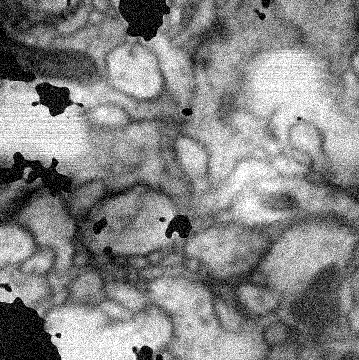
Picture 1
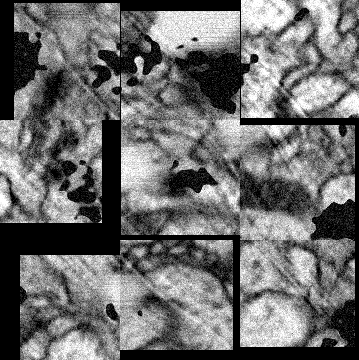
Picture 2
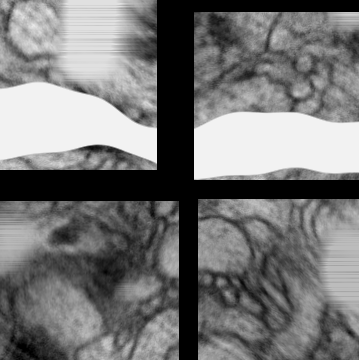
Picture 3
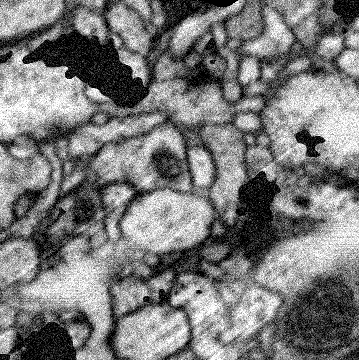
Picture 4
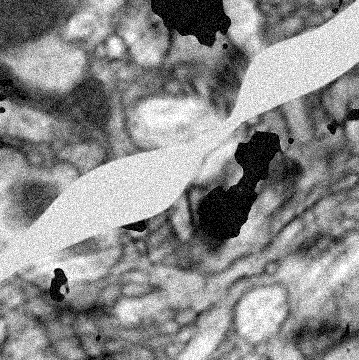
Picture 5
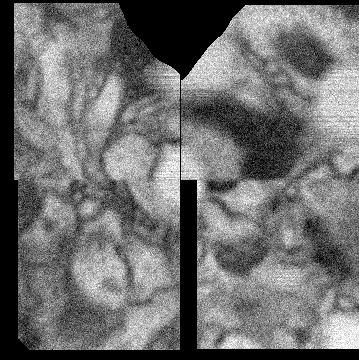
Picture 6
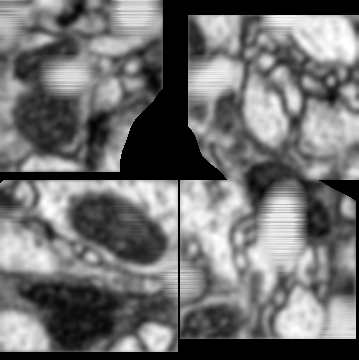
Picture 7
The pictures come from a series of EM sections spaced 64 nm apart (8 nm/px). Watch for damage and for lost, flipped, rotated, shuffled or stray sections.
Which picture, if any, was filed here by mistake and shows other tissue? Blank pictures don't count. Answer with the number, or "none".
none

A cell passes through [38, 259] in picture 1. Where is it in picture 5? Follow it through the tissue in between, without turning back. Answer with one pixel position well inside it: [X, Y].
[336, 99]

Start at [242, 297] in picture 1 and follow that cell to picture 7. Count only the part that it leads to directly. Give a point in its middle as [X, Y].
[209, 101]

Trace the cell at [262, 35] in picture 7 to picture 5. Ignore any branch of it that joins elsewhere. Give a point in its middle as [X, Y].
[123, 70]

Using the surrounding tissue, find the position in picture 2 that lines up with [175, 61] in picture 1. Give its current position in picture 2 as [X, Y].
[27, 182]

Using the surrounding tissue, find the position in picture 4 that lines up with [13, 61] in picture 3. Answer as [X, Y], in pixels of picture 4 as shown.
[144, 112]

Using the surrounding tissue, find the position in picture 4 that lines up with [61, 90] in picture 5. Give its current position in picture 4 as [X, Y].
[289, 243]

